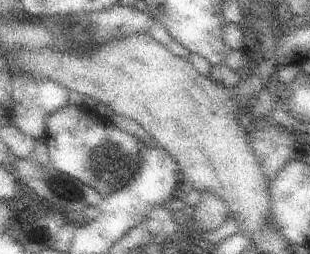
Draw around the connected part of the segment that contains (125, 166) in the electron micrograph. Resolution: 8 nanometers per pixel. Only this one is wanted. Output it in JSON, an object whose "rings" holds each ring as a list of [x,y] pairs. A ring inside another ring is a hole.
{"rings":[[[66,104],[64,108],[46,116],[44,144],[48,148],[48,162],[54,166],[54,170],[94,188],[102,200],[106,194],[110,194],[110,190],[118,190],[118,186],[122,186],[122,182],[134,174],[138,154],[142,152],[142,142],[138,138],[120,132],[106,118],[90,112],[88,106],[72,104]]]}

